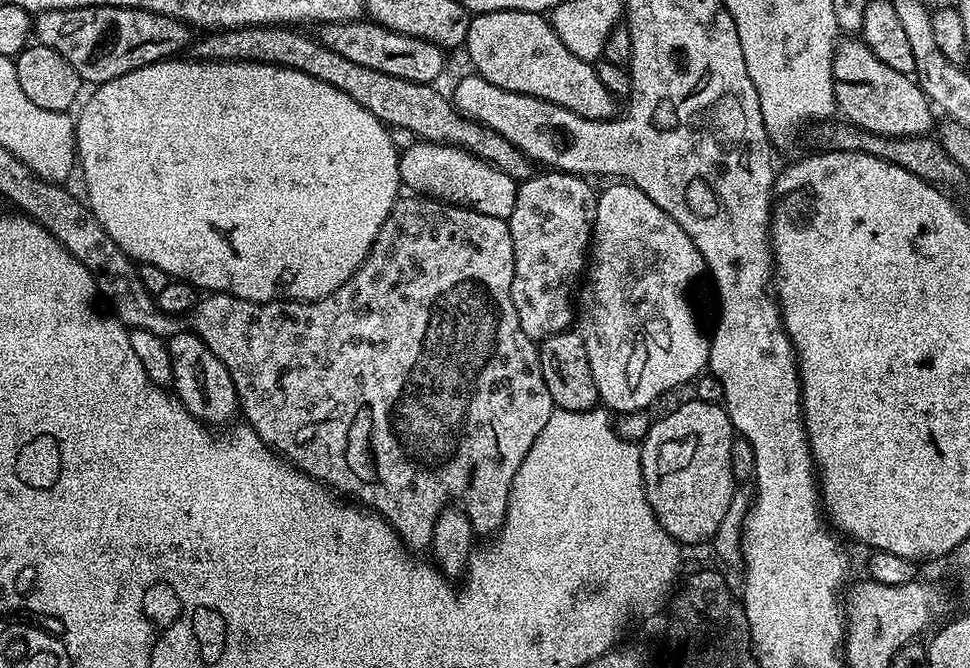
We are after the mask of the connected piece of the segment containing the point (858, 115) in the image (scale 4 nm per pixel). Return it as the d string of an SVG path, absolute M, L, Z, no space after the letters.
M844 38L837 43L832 59L832 77L836 107L839 115L849 124L883 136L923 136L933 131L934 105L928 95L920 89L919 83L909 73L886 66L886 62L882 62L882 58L878 58L874 50L870 50L870 46L864 44L863 39Z

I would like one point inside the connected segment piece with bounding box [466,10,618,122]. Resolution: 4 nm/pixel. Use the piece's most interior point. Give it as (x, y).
(518, 51)

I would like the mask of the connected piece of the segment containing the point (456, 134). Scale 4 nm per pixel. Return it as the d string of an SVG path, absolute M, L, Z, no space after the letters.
M251 24L248 28L229 28L227 30L212 30L201 38L193 39L190 45L190 56L193 60L249 60L251 64L277 64L283 68L302 70L304 74L310 74L354 98L358 106L370 110L374 118L378 118L386 126L393 129L405 128L413 132L413 137L424 142L434 144L453 144L455 148L465 148L467 152L473 152L478 158L482 158L490 166L502 170L504 174L510 174L510 178L517 182L528 180L534 174L534 161L526 154L522 154L514 146L514 142L506 142L502 134L490 130L481 124L479 120L470 120L457 110L455 104L447 95L444 96L432 84L419 84L410 82L406 78L394 78L394 74L382 74L382 70L370 70L370 66L358 66L358 62L349 62L342 58L342 54L334 54L330 46L326 46L315 35L308 36L304 30L293 30L288 26L261 26Z

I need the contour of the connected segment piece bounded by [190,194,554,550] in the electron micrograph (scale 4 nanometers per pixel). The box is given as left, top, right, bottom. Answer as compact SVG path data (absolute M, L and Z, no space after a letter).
M404 194L390 210L362 266L358 266L352 277L332 294L317 300L271 300L263 304L231 296L229 292L214 292L197 299L190 313L190 328L206 342L206 346L210 346L222 366L230 370L242 416L244 412L243 419L273 452L280 453L307 476L331 486L337 493L384 517L409 549L427 549L432 542L436 519L450 502L463 509L477 533L499 533L506 518L514 474L518 466L522 466L522 458L526 458L538 434L542 434L542 426L550 422L550 414L554 410L550 390L546 390L546 382L542 378L537 341L531 340L526 330L522 330L518 310L514 310L513 282L514 242L510 238L507 220L490 218L490 214L482 214L467 206L445 204L443 200L419 194Z

